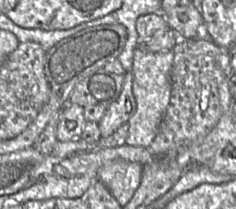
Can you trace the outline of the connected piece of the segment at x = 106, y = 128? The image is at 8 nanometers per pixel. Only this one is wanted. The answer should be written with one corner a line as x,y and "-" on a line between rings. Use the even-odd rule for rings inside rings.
126,71
119,97
106,108
104,116
98,122
101,137
111,135
117,128
126,123
134,113
136,100
132,90
133,80
133,72

